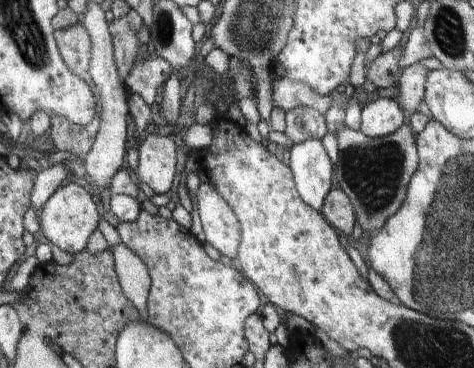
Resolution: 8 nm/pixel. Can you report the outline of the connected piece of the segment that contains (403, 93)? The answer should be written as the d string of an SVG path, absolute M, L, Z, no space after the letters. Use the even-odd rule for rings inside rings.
M419 63L403 69L400 81L397 83L399 95L396 100L408 116L417 113L417 107L424 100L427 73L429 69Z

